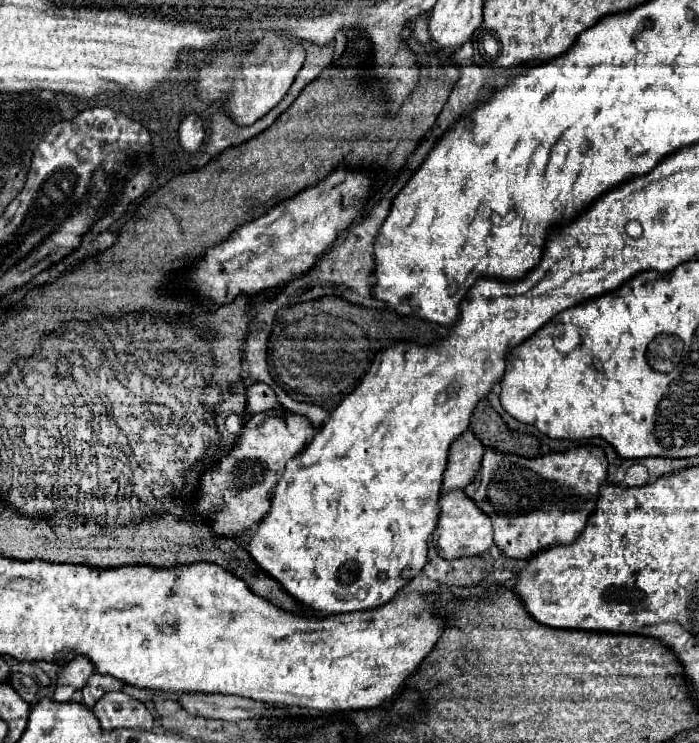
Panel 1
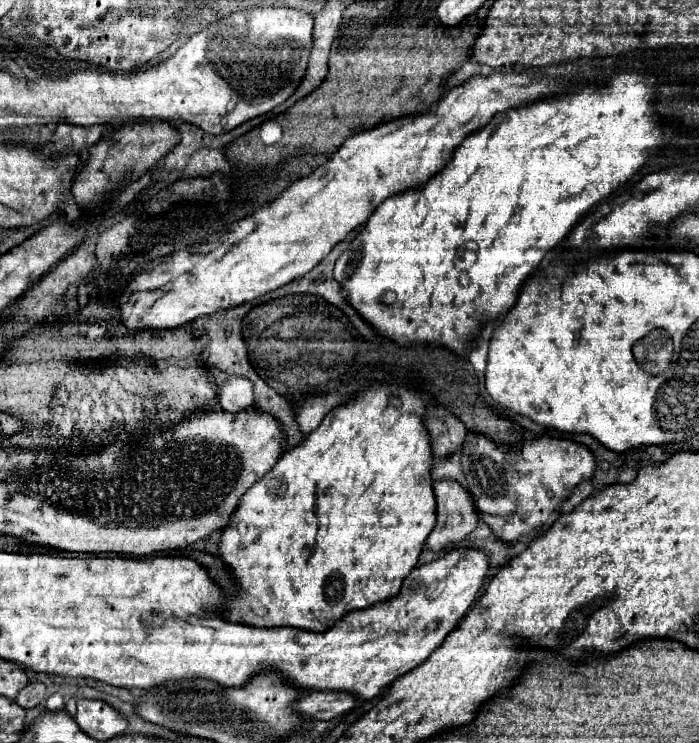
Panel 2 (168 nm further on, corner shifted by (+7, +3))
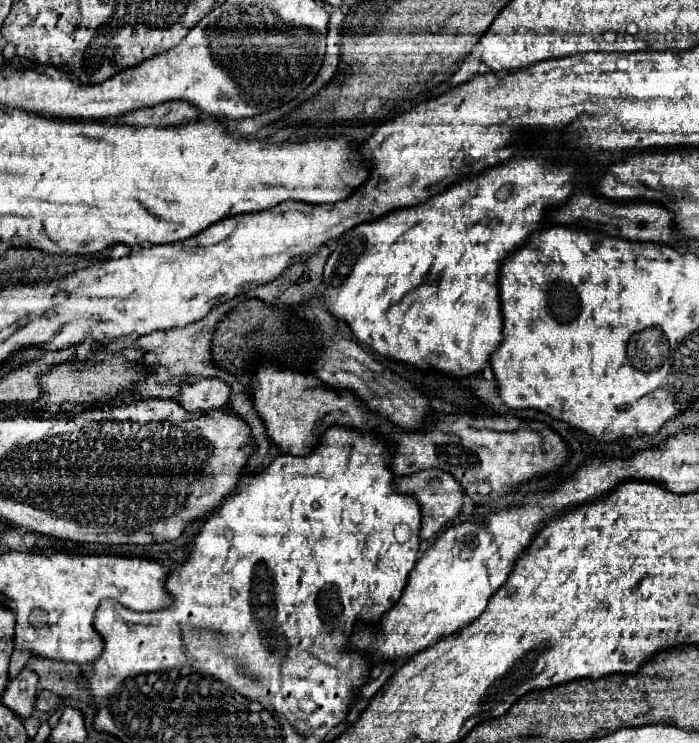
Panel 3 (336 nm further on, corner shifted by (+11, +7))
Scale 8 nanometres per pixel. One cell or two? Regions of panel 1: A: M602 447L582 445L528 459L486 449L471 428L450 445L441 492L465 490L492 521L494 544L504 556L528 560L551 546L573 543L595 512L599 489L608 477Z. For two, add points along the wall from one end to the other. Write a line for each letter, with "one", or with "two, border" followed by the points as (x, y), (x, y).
A: two, border (485, 448), (480, 465), (474, 476), (464, 487), (465, 489)

